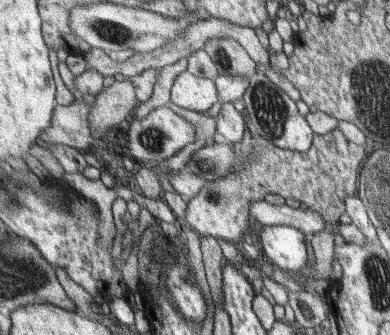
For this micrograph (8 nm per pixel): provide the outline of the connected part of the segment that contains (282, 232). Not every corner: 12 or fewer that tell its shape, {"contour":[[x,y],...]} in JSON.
{"contour":[[264,225],[265,260],[287,272],[307,268],[307,236]]}

